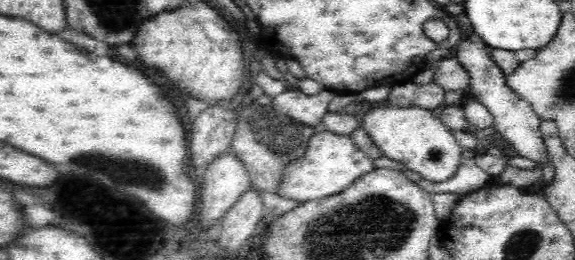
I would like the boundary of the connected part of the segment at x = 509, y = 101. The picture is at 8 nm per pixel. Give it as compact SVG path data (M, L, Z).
M474 37L463 39L455 56L469 73L469 86L475 95L475 100L484 104L488 112L494 117L495 130L509 142L509 145L515 149L515 152L519 153L519 156L529 159L530 162L535 162L537 166L545 161L550 161L540 131L540 118L537 117L525 99L519 97L513 92L513 89L507 86L506 76L497 67L497 63L491 59L487 47Z

